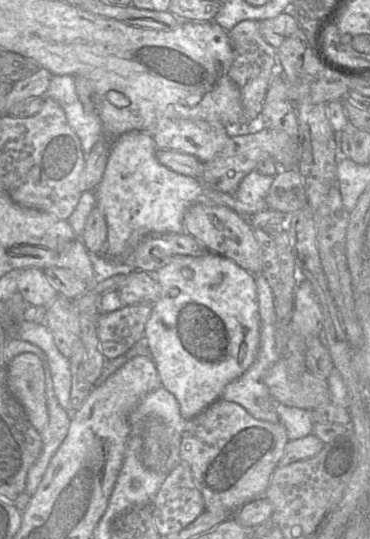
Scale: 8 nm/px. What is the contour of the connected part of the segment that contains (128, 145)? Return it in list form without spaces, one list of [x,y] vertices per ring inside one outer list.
[[[128,132],[118,137],[111,145],[103,177],[94,190],[96,206],[104,213],[107,223],[105,257],[111,262],[120,262],[138,243],[151,233],[185,233],[183,219],[185,212],[195,203],[205,202],[225,206],[246,218],[253,214],[270,210],[266,197],[274,176],[263,175],[256,170],[248,174],[237,190],[227,194],[207,188],[199,179],[178,174],[162,165],[157,158],[157,145],[150,133]]]

